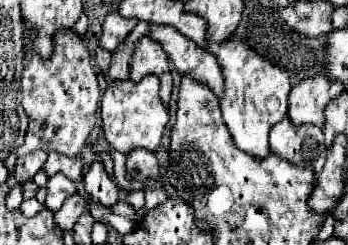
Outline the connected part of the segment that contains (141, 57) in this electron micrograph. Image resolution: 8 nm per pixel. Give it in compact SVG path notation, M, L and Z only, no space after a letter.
M143 37L133 51L133 57L129 63L129 79L139 81L141 77L151 75L151 73L161 77L159 95L161 95L163 103L169 103L169 97L171 97L171 85L167 85L167 83L171 83L169 59L159 43L155 43L149 37Z

